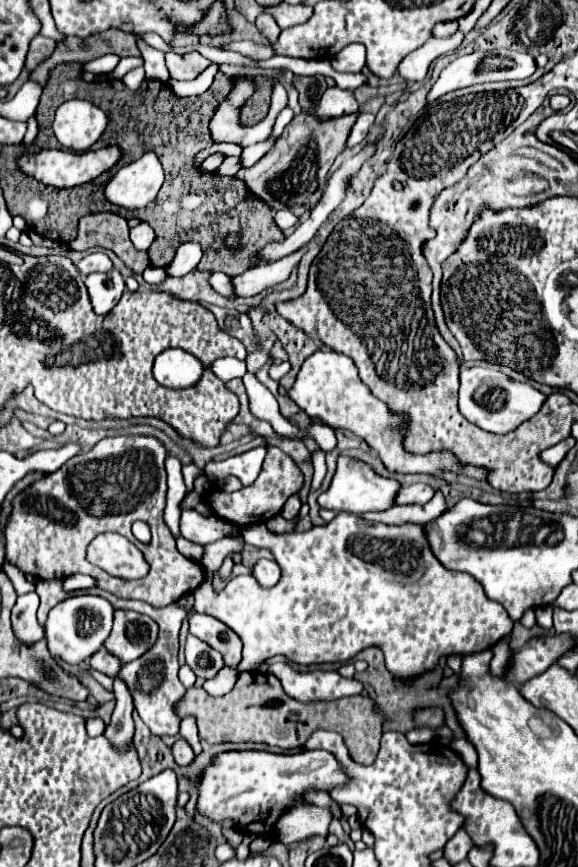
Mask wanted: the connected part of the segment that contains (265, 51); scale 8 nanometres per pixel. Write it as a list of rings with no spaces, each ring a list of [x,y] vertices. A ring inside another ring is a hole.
[[[231,33],[231,36],[229,36],[229,42],[221,42],[219,46],[208,47],[237,51],[254,60],[266,60],[274,56],[273,48],[270,48],[270,45],[262,46],[253,41],[235,41],[232,36]]]

